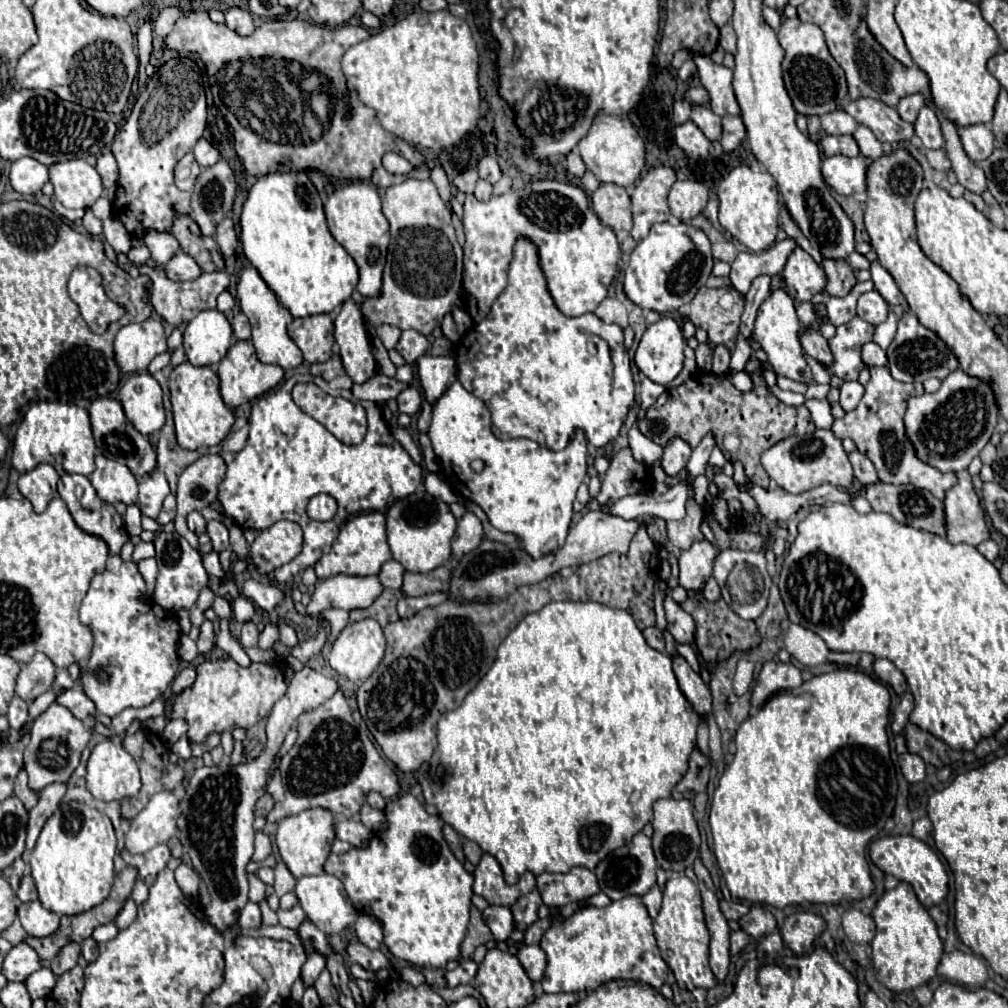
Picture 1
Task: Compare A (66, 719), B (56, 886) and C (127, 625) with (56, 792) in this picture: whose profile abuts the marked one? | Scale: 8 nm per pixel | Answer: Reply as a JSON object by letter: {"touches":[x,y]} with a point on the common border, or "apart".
{"A":{"touches":[52,783]},"B":{"touches":[41,830]},"C":"apart"}

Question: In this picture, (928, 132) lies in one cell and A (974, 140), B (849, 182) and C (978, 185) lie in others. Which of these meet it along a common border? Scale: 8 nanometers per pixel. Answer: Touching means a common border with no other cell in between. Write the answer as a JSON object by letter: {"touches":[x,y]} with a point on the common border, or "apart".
{"A":"apart","B":"apart","C":{"touches":[940,128]}}

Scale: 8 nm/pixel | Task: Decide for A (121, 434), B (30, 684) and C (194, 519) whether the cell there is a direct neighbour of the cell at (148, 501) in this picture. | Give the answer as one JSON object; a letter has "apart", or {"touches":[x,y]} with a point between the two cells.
{"A":{"touches":[147,474]},"B":"apart","C":"apart"}

